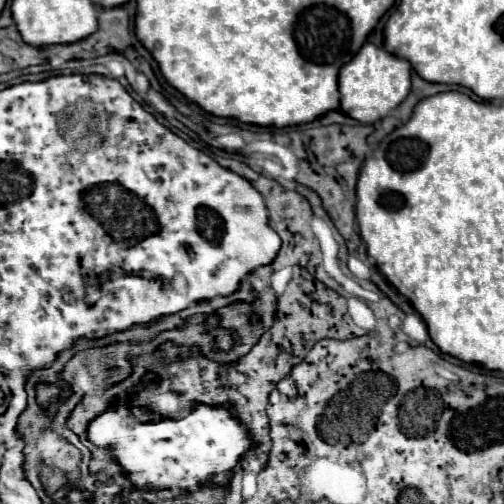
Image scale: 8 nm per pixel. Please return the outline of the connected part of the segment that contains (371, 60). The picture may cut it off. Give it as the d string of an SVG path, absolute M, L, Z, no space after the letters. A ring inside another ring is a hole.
M364 43L358 55L340 69L340 109L360 123L376 123L398 107L410 91L410 63L374 43Z

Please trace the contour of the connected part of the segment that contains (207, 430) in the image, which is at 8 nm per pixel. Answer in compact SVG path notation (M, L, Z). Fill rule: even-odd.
M196 403L196 407L192 411L184 411L178 421L136 423L132 429L124 427L124 419L132 419L124 405L108 409L92 421L88 437L96 445L112 449L114 457L124 465L138 489L186 487L194 491L200 487L202 477L214 485L226 485L230 469L238 463L242 453L252 447L246 439L246 429L230 415L228 405L206 407Z

